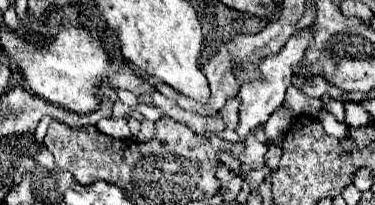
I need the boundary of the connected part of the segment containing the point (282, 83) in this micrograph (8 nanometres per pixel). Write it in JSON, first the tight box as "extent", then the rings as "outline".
{"extent":[236,26,314,142],"outline":[[[314,26],[300,30],[292,38],[288,38],[288,42],[278,52],[278,56],[262,60],[262,64],[260,64],[260,78],[258,80],[250,80],[250,82],[242,84],[242,88],[240,88],[240,98],[242,98],[242,104],[240,104],[240,124],[236,128],[236,132],[238,132],[238,136],[240,136],[242,142],[252,132],[252,128],[264,124],[270,118],[270,114],[278,106],[282,106],[284,94],[286,94],[286,90],[290,86],[290,80],[292,80],[292,66],[296,66],[296,64],[302,62],[304,52],[306,52],[306,48],[310,46],[312,40],[314,40]]]}

